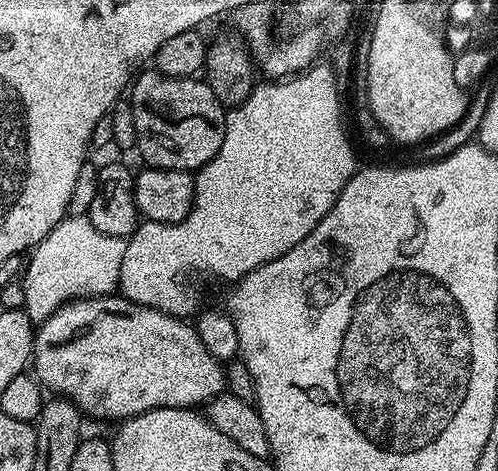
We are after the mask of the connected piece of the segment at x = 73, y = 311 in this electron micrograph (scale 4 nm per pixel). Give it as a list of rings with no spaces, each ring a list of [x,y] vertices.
[[[118,293],[96,296],[94,298],[74,299],[63,304],[62,307],[57,308],[37,328],[33,345],[32,371],[38,382],[42,384],[47,392],[54,391],[50,393],[72,400],[78,407],[78,410],[82,412],[83,416],[89,418],[91,415],[94,419],[118,419],[117,421],[125,421],[127,419],[134,419],[136,416],[143,415],[149,411],[155,411],[161,407],[198,409],[227,390],[226,373],[223,364],[219,363],[216,357],[212,357],[212,353],[208,353],[208,349],[204,349],[204,343],[200,341],[200,337],[198,336],[197,326],[190,324],[189,327],[188,323],[185,318],[166,315],[162,311],[157,311],[156,308],[133,303],[132,300],[123,298]]]

